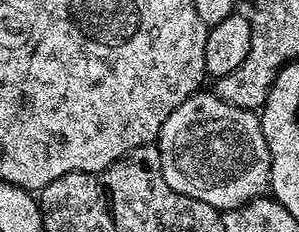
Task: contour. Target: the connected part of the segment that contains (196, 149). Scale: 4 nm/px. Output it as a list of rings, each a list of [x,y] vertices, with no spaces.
[[[202,89],[196,95],[187,97],[167,121],[163,121],[163,129],[157,137],[155,146],[161,154],[163,181],[175,189],[175,193],[195,197],[195,201],[203,201],[222,213],[236,212],[237,207],[264,196],[269,191],[271,181],[271,153],[267,149],[267,137],[263,137],[263,129],[257,111],[245,111],[241,107],[223,101],[216,93],[207,93]]]

